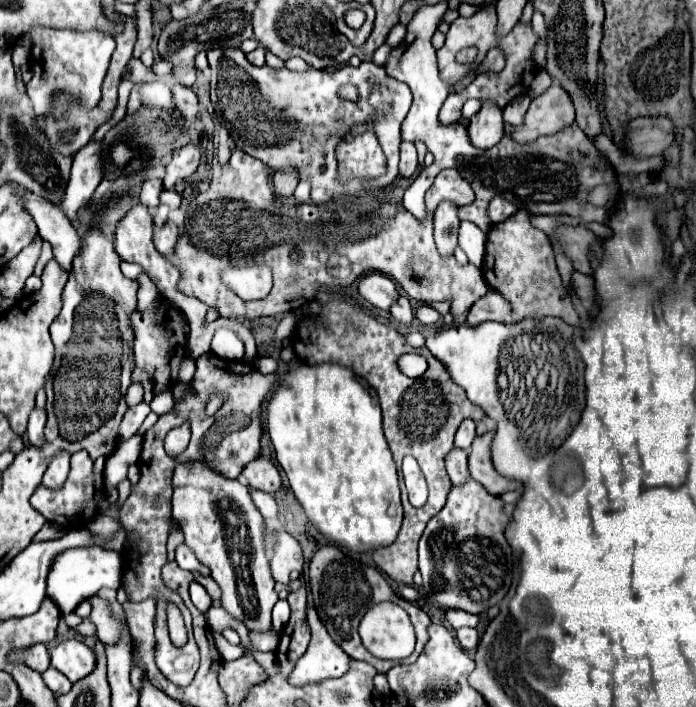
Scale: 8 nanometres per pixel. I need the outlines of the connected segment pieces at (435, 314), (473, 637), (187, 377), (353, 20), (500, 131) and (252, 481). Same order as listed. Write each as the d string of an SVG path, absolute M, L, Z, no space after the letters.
M420 306L416 310L416 318L422 322L422 324L434 324L440 320L440 312L434 310L432 306Z
M460 628L456 632L456 638L464 650L474 650L478 646L478 640L480 640L478 630L474 630L474 628Z
M185 358L189 360L184 360L183 363L181 363L181 368L179 370L178 374L178 382L182 383L189 383L195 374L196 366L195 361L192 358Z
M348 10L346 12L346 16L344 16L344 20L346 20L346 24L350 26L350 28L360 28L362 24L364 24L364 12L362 10Z
M482 100L480 112L470 118L468 134L476 148L486 150L496 146L504 136L504 120L498 104L494 104L492 100Z
M264 456L254 458L244 468L242 476L246 478L246 482L248 482L250 488L260 488L260 490L270 492L270 494L274 494L280 488L280 484L282 484L276 466L272 464L270 458L264 458Z

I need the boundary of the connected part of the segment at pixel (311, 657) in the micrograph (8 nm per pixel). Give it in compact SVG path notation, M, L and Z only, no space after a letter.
M314 620L314 634L306 654L296 662L294 672L290 674L290 682L312 684L324 678L340 678L350 668L350 656L330 638L324 624Z

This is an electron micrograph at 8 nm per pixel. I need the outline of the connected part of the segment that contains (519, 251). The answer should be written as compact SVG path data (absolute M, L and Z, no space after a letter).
M520 208L508 220L494 224L492 232L488 232L486 258L482 264L482 272L488 286L502 292L504 298L512 304L514 322L520 322L524 318L556 316L566 324L580 328L578 314L572 308L568 292L564 292L564 286L560 280L556 262L554 262L552 244L542 230L532 226L530 214L524 208Z

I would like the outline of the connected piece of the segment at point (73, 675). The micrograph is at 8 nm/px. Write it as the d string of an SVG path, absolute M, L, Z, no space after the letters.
M66 640L50 650L52 666L72 684L86 678L96 668L96 654L80 640Z

